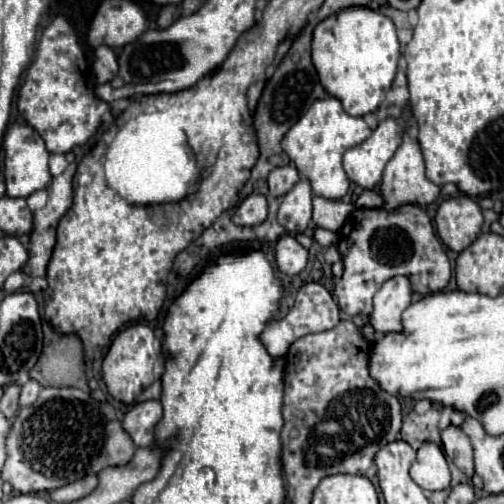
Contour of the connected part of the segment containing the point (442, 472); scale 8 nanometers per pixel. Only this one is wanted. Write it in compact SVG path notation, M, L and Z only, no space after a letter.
M424 443L410 467L410 477L428 491L442 491L450 487L450 469L442 449L436 443Z

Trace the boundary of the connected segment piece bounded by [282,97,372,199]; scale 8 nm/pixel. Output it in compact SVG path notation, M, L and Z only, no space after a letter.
M328 97L314 101L310 111L306 111L306 115L302 115L302 119L290 127L282 139L282 149L296 163L298 173L310 181L314 195L324 199L342 199L350 187L350 179L342 169L342 153L366 141L370 133L372 129L364 123L362 117L348 115L338 99Z

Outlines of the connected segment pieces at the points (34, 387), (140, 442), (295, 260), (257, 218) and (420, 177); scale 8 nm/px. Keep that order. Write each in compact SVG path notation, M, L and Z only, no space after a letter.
M30 379L30 381L22 387L20 407L26 407L26 405L34 403L34 401L36 401L36 397L38 397L38 393L40 393L40 387L42 387L42 385L40 385L36 379Z
M144 401L134 405L122 419L124 429L136 447L150 447L154 443L154 427L162 419L160 401Z
M284 235L278 239L276 265L280 273L296 275L306 267L306 261L308 261L308 251L292 235Z
M248 195L236 209L232 221L244 227L256 227L268 217L268 205L264 195Z
M404 137L402 145L394 153L394 159L390 159L390 163L386 165L384 175L382 175L380 195L384 201L382 207L386 207L386 211L394 211L394 207L402 207L406 203L414 203L414 205L424 207L440 197L440 186L428 181L424 175L424 159L422 159L420 145L416 141L412 141L410 137Z

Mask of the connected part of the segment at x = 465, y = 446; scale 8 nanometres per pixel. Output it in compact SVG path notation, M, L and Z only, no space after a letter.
M450 425L446 431L442 431L442 443L446 455L454 461L454 465L468 477L474 475L474 453L470 439L464 435L462 429Z

